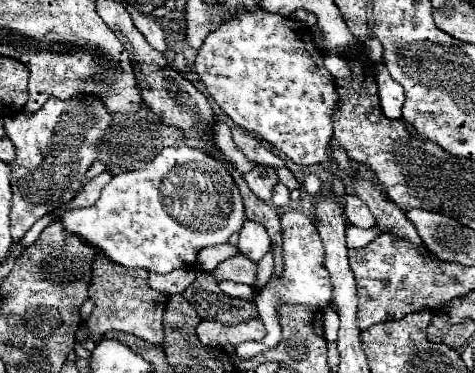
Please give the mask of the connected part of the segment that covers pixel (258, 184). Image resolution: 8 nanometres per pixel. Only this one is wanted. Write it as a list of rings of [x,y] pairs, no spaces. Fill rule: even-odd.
[[[255,166],[253,170],[247,172],[245,182],[249,184],[249,188],[253,190],[255,196],[261,196],[265,202],[271,202],[271,194],[275,184],[279,182],[275,168],[269,166]]]

